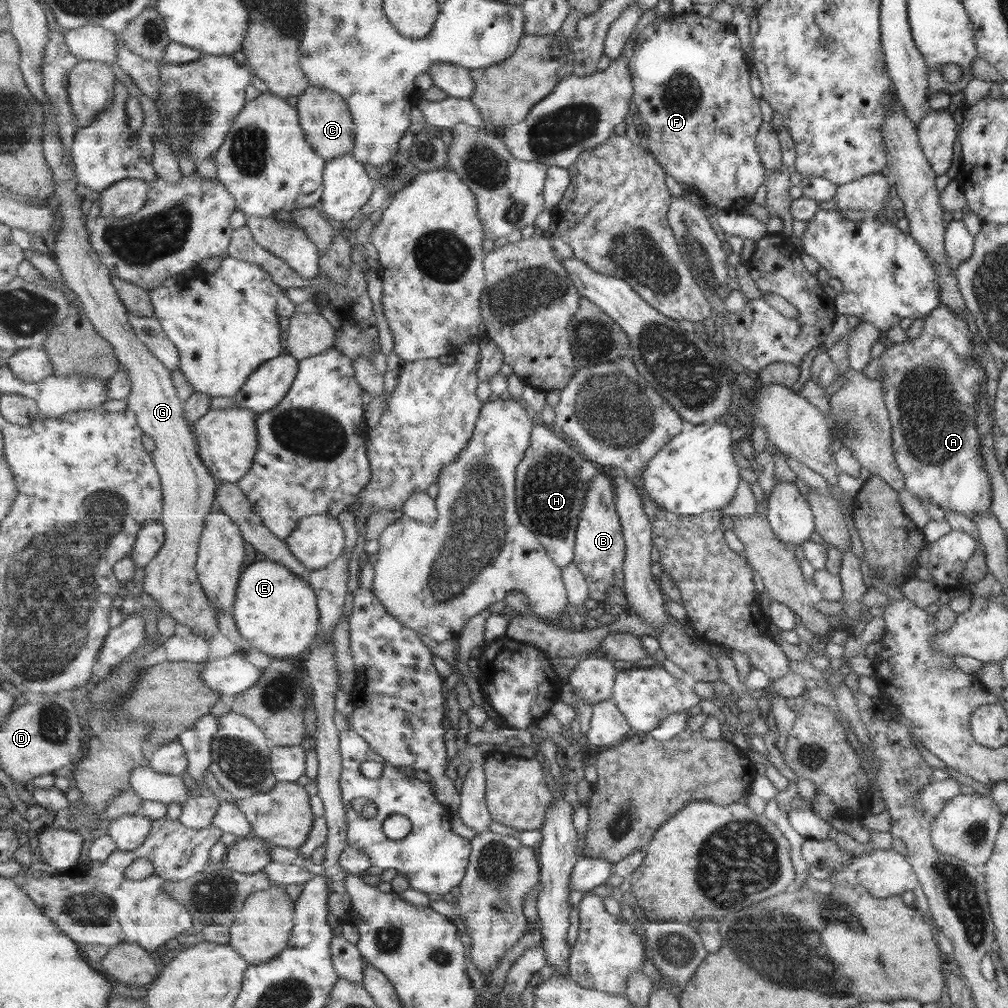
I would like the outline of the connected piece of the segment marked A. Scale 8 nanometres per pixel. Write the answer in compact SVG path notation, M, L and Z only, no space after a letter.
M938 305L922 319L919 336L885 347L879 357L872 357L862 370L869 380L880 382L890 422L893 458L901 471L904 489L925 507L926 501L933 502L943 511L957 511L968 519L979 511L990 512L992 497L989 477L983 470L980 438L973 422L976 396L984 390L987 381L980 359L972 356L970 334L963 318Z

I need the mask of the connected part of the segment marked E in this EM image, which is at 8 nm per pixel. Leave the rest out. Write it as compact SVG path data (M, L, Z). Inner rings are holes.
M268 559L254 561L244 570L237 587L236 610L232 614L241 635L249 640L254 648L273 659L302 661L321 633L321 612L313 587L301 575Z

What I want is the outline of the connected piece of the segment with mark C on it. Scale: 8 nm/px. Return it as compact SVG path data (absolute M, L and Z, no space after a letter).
M309 85L309 88L298 97L297 110L305 136L313 150L327 161L339 156L353 153L356 142L355 124L352 110L345 98L337 91Z

